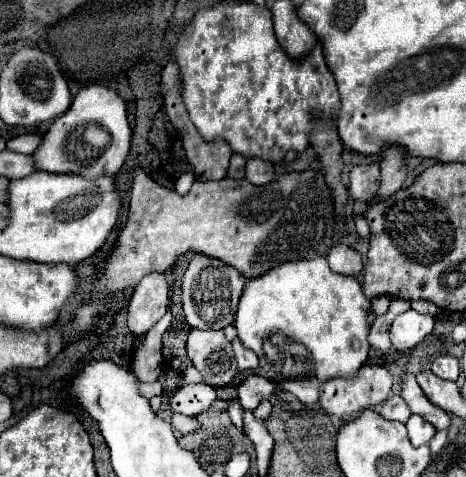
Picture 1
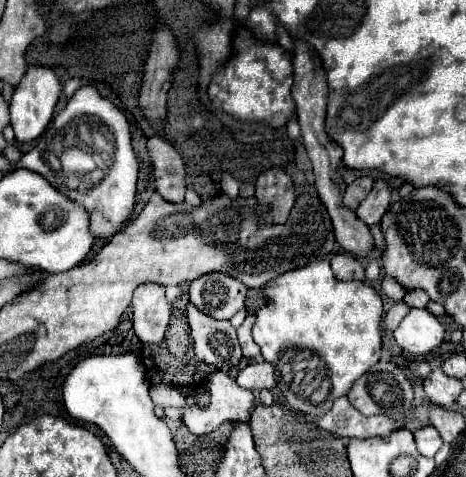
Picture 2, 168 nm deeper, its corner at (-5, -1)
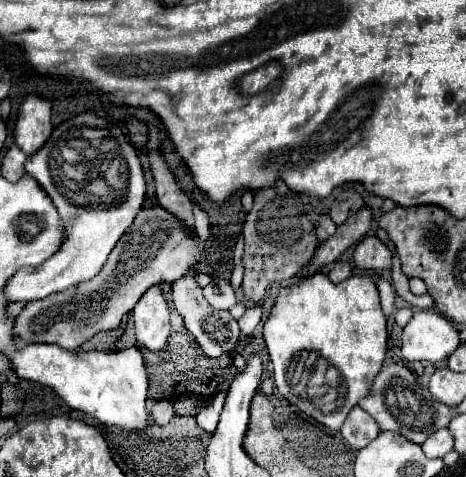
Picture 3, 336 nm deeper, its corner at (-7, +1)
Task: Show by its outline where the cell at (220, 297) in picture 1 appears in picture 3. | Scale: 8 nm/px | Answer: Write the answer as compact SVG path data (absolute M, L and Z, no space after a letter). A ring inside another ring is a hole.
M213 278L205 288L203 288L203 296L207 298L207 302L217 308L217 310L229 310L231 306L237 304L235 300L235 292L233 286L227 278Z

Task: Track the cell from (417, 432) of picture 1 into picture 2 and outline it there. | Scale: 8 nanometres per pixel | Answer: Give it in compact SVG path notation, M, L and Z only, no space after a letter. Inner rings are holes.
M423 426L413 434L415 434L419 454L423 454L427 458L433 458L437 454L437 450L443 446L443 440L441 440L439 432L433 426Z

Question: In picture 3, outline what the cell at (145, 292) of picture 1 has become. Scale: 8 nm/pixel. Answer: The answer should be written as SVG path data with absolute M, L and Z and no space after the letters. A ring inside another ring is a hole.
M161 284L151 286L133 308L135 336L147 350L161 350L171 332L169 328L169 308L161 290Z

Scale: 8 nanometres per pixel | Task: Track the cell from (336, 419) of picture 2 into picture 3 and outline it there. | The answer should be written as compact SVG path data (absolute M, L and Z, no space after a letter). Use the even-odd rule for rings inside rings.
M353 406L351 412L347 414L343 426L341 426L341 436L353 446L353 448L363 448L367 446L375 436L379 434L377 422L359 406Z

